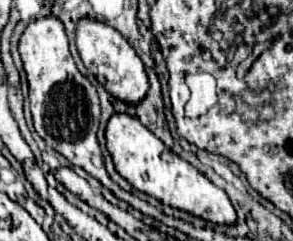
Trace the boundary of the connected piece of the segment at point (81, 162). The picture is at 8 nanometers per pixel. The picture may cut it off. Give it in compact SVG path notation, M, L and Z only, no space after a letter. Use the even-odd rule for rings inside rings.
M43 17L43 19L29 23L21 41L19 41L19 53L21 53L23 65L27 71L27 79L29 79L31 115L33 115L35 131L39 133L39 137L49 147L53 147L63 157L67 157L73 167L85 169L103 187L107 187L117 199L123 199L133 209L167 225L165 215L159 209L141 201L137 195L123 191L117 183L113 183L109 179L105 165L103 165L99 141L97 141L97 129L99 129L99 119L101 119L99 95L97 95L95 87L89 83L89 79L83 77L79 73L79 69L75 67L63 23L55 17Z

